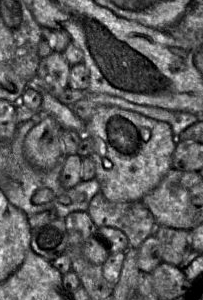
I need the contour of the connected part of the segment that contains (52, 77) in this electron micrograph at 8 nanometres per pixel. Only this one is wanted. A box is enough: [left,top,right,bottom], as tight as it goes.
[35,52,71,99]

